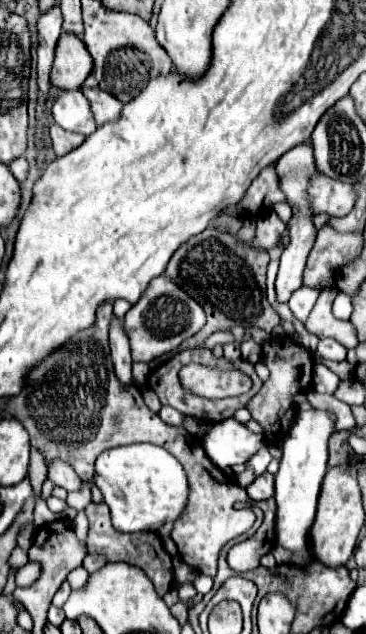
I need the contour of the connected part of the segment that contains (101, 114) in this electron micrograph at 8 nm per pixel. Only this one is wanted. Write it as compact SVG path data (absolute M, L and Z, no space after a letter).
M82 86L80 90L88 98L94 120L98 126L102 126L104 122L116 120L120 116L122 104L118 100L114 100L114 96L110 96L108 92L102 92L100 88L86 88L86 86Z

